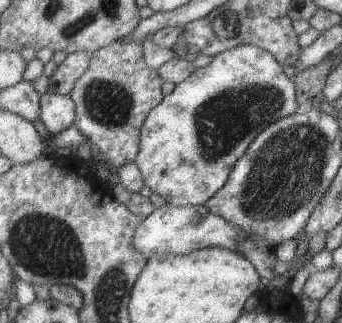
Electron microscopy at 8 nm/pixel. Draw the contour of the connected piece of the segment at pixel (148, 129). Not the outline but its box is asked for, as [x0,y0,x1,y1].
[134,45,299,206]

